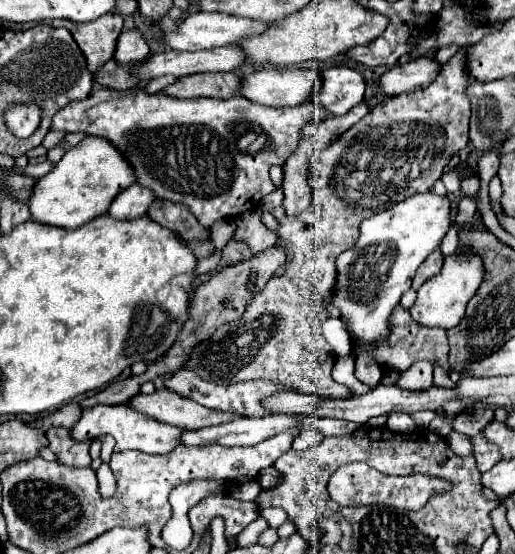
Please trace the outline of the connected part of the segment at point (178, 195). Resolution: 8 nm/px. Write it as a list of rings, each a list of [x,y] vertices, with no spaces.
[[[99,89],[87,99],[69,103],[61,109],[53,117],[51,129],[63,129],[67,133],[83,131],[113,141],[117,147],[127,151],[127,159],[137,173],[139,185],[153,189],[161,199],[187,205],[197,221],[209,229],[217,219],[245,213],[247,203],[247,211],[255,209],[265,195],[275,191],[269,179],[269,167],[283,165],[293,155],[297,141],[301,141],[301,129],[313,121],[315,109],[316,106],[310,102],[281,109],[263,107],[241,95],[231,99],[175,99],[165,93],[147,93],[145,89]]]

